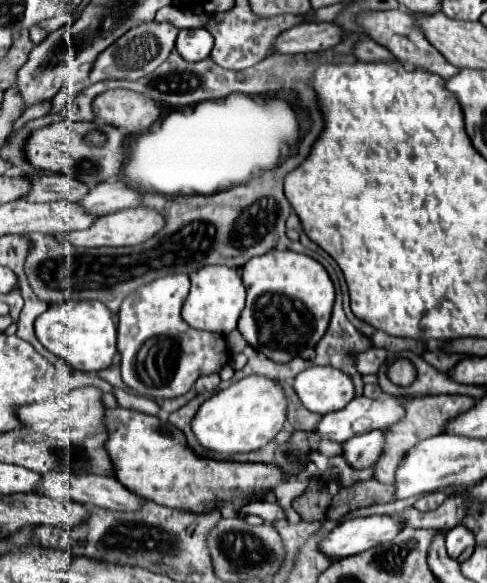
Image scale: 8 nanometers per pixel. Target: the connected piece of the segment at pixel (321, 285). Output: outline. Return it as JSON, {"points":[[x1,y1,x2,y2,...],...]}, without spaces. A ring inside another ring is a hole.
{"points":[[270,250,244,264,242,282,248,290,246,308,238,320,238,330,244,340,274,362,314,358,314,346,328,330,336,298,326,268,306,254]]}

